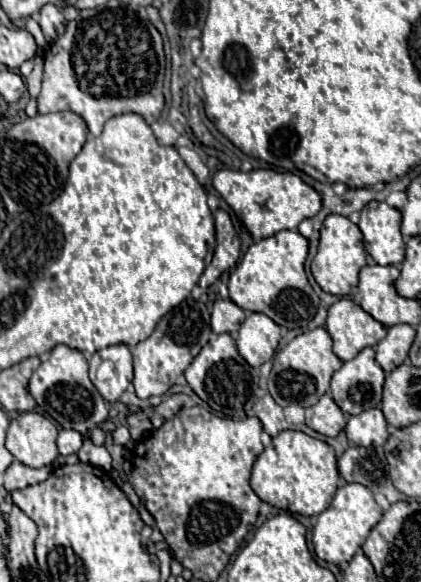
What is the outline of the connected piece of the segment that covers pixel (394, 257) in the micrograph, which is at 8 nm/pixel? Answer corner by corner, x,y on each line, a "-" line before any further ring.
369,202
361,210
359,230
363,234
367,254
381,266
401,264
405,258
405,242
401,238
401,212
385,202

